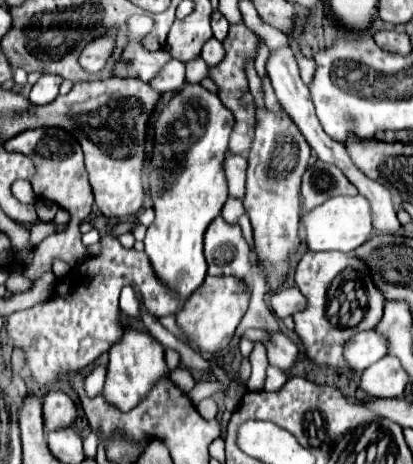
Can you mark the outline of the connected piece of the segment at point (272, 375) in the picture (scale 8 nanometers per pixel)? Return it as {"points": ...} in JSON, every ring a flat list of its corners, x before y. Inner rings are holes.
{"points":[[269,365,267,367,267,379,265,379,263,389,267,389,267,391,279,391,279,387,283,387,285,381,287,381,287,375,283,371,279,371,277,367]]}

